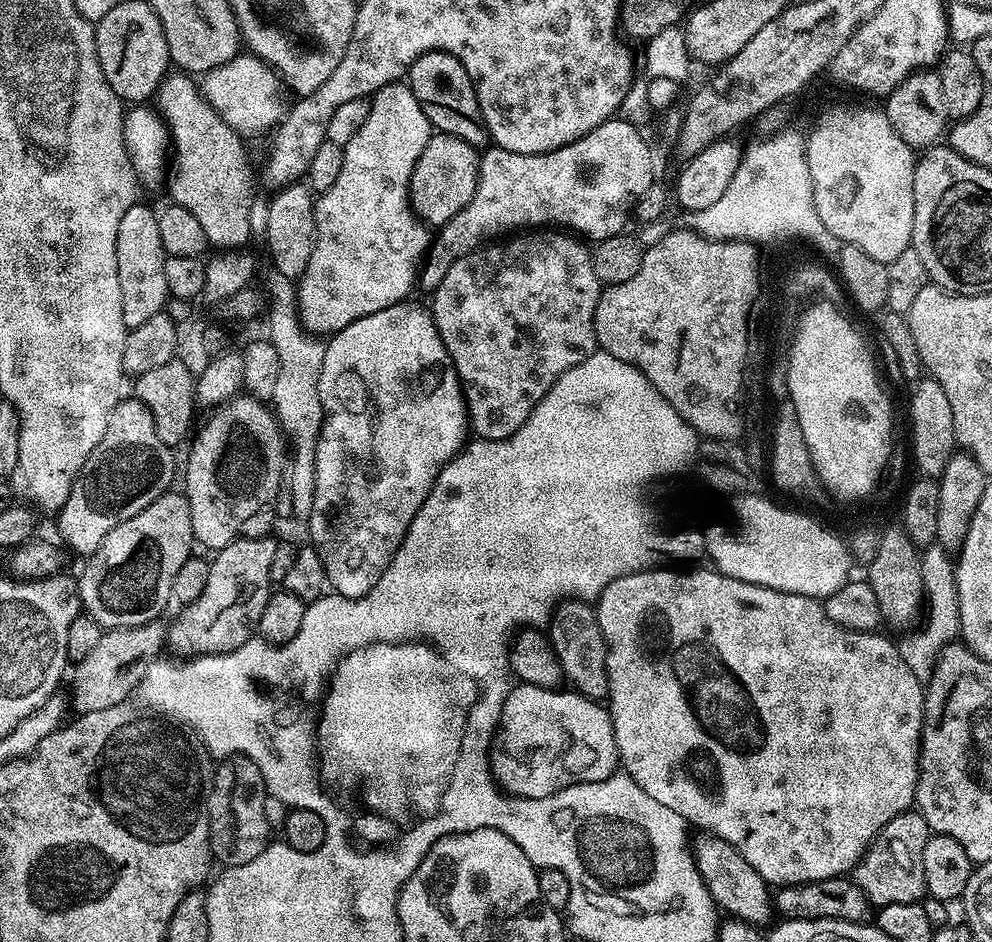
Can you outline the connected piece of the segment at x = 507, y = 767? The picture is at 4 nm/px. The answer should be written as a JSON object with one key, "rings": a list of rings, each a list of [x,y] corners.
{"rings":[[[517,683],[506,698],[490,759],[493,778],[509,796],[546,798],[575,784],[602,782],[617,771],[614,726],[607,707],[590,696],[580,695],[575,690],[564,691],[560,688],[543,688]]]}

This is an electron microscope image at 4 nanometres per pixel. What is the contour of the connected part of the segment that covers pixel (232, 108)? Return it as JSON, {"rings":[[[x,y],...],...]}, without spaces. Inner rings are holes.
{"rings":[[[251,54],[238,55],[230,62],[203,73],[202,91],[210,106],[214,106],[220,117],[244,138],[273,129],[290,107],[290,92],[280,73],[265,60]]]}

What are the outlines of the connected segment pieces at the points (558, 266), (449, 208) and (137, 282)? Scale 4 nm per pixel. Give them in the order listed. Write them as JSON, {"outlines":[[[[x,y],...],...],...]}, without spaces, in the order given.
{"outlines":[[[[536,230],[533,232],[536,232],[533,236],[516,234],[508,238],[513,238],[513,240],[488,242],[475,248],[472,252],[467,252],[465,256],[454,262],[454,266],[450,266],[450,270],[446,270],[446,278],[442,278],[442,282],[430,296],[430,300],[432,300],[430,311],[438,326],[438,334],[454,362],[456,373],[460,376],[460,383],[464,386],[464,401],[468,407],[471,431],[476,432],[475,435],[482,440],[508,440],[530,418],[534,406],[550,391],[556,379],[566,370],[578,366],[578,362],[585,360],[598,348],[594,334],[594,310],[598,306],[602,285],[598,274],[594,274],[589,245],[583,239],[564,230]]],[[[436,132],[426,142],[426,150],[418,158],[408,187],[408,201],[412,210],[429,226],[450,222],[474,198],[480,173],[477,145],[466,142],[454,134]]],[[[137,202],[122,214],[118,222],[118,286],[122,286],[122,318],[129,330],[142,326],[154,314],[165,311],[170,299],[166,286],[166,270],[162,238],[158,231],[158,212]]]]}

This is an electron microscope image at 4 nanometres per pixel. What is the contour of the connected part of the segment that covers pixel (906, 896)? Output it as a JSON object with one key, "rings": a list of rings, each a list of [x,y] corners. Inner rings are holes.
{"rings":[[[909,810],[898,814],[882,826],[882,830],[872,840],[864,857],[856,863],[854,879],[857,886],[866,894],[869,905],[877,909],[890,906],[894,902],[921,903],[925,899],[926,889],[922,874],[922,854],[930,835],[928,823],[919,811]]]}

